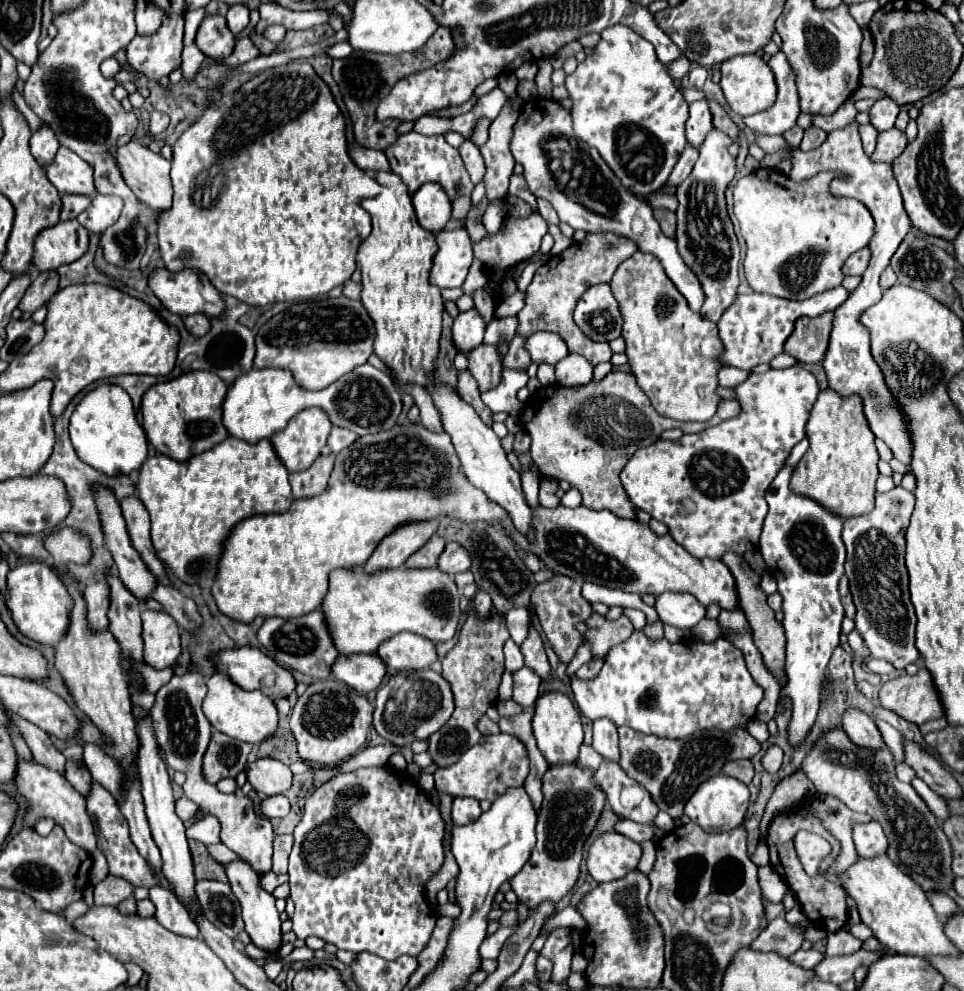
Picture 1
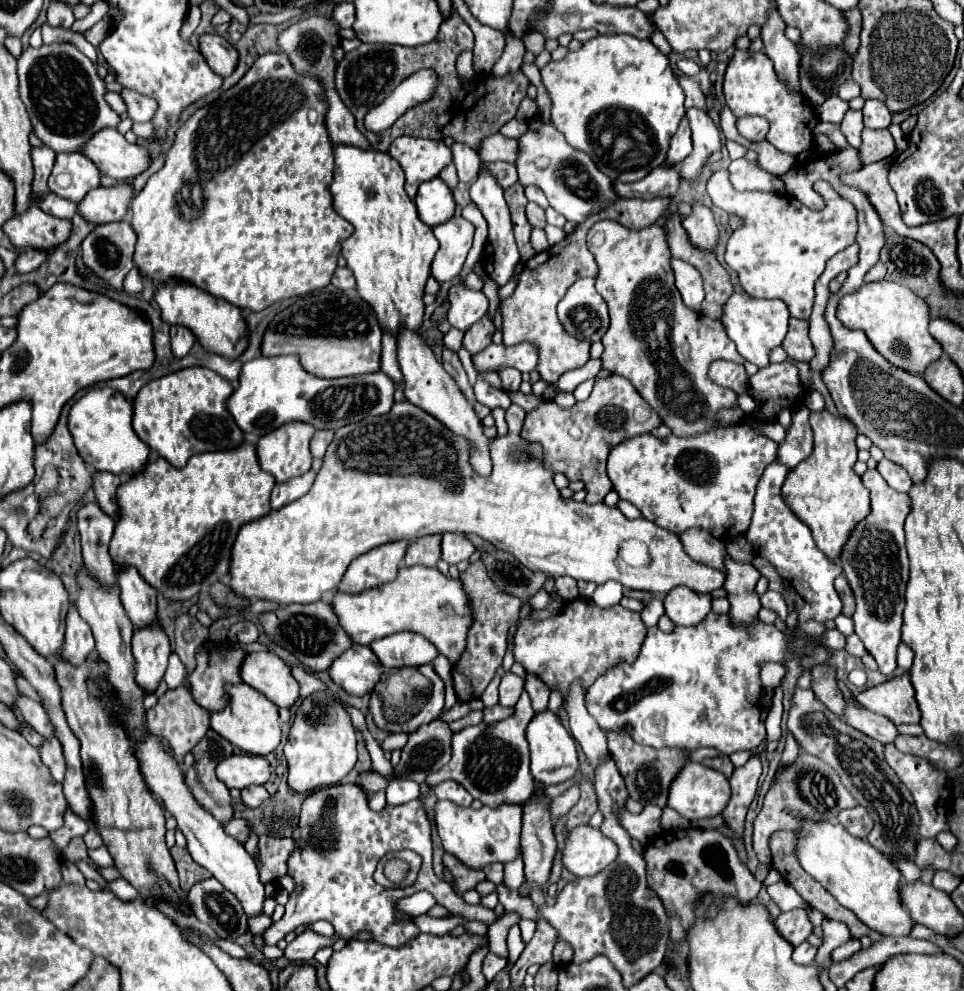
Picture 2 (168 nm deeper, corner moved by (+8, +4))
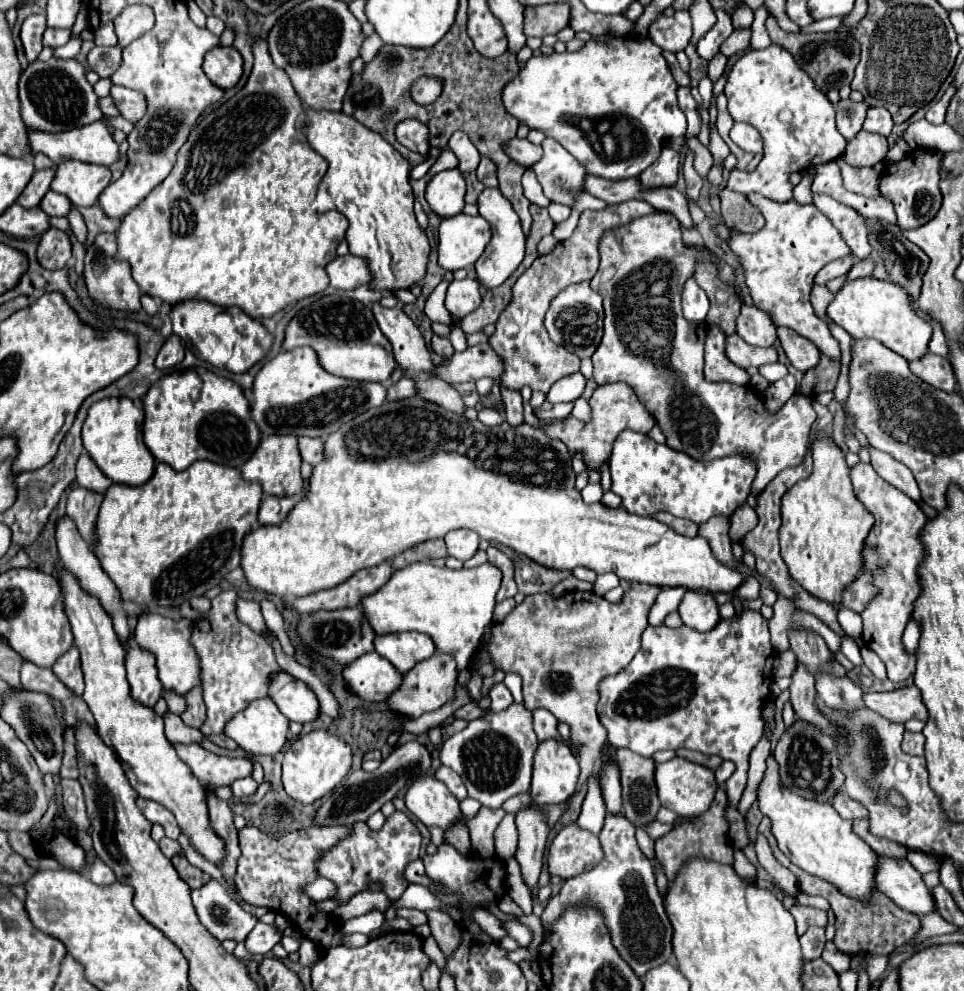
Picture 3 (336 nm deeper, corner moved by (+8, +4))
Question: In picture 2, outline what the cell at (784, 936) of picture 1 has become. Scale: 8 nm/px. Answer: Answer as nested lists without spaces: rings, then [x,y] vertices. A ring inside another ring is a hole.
[[[797,908],[797,910],[789,910],[789,912],[781,912],[775,920],[773,920],[777,932],[791,944],[791,946],[799,946],[811,932],[813,926],[807,918],[807,910],[805,908]]]

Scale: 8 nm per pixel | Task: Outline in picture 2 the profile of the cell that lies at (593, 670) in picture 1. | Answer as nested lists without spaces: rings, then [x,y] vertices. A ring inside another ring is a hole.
[[[579,682],[571,684],[571,692],[567,692],[565,708],[569,714],[569,730],[573,738],[581,744],[583,752],[591,760],[591,766],[595,768],[597,760],[603,756],[603,752],[607,752],[607,740],[603,730],[589,716],[583,704],[583,698],[585,698],[585,692],[579,688]]]

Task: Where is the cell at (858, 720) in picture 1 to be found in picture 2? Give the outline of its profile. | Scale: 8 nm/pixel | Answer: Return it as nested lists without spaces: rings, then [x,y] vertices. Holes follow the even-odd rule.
[[[815,666],[813,672],[813,692],[815,696],[835,714],[839,714],[841,718],[845,716],[845,700],[835,684],[835,670],[829,666]]]

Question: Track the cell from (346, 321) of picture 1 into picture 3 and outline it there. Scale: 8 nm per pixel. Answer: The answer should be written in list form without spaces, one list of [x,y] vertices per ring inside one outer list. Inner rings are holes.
[[[323,296],[311,306],[303,308],[289,322],[283,342],[285,350],[297,346],[311,346],[327,372],[351,380],[383,384],[385,380],[391,378],[393,370],[397,368],[391,344],[379,332],[371,308],[347,296]]]

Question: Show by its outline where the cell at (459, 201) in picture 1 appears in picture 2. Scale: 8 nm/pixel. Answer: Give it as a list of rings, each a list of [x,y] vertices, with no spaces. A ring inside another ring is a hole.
[[[449,164],[447,168],[443,168],[443,172],[439,174],[439,178],[441,178],[451,190],[459,184],[459,180],[457,180],[457,172],[455,172],[455,166],[453,166],[453,164]]]

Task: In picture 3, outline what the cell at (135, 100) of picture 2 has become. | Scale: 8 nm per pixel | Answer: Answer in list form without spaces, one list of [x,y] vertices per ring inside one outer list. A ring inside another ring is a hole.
[[[111,86],[111,92],[109,96],[115,100],[117,108],[119,108],[119,114],[129,120],[129,122],[137,122],[139,116],[143,116],[145,112],[145,96],[135,90],[129,90],[129,88],[123,88],[123,86]]]

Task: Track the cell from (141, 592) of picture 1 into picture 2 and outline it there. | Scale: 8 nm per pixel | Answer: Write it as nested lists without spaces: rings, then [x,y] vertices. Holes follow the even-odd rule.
[[[119,566],[117,568],[117,586],[121,590],[123,608],[137,628],[147,626],[157,620],[157,590],[153,590],[151,584],[147,584],[133,566]]]

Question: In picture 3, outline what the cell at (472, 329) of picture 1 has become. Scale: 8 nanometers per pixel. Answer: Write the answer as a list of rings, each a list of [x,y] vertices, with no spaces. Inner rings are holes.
[[[463,278],[463,280],[453,280],[447,288],[447,298],[445,298],[445,308],[457,316],[463,318],[469,312],[473,312],[481,304],[481,288],[477,280],[473,278]]]

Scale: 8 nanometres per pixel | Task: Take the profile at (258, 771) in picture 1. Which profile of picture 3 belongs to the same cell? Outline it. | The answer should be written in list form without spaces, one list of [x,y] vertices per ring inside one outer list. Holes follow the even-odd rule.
[[[197,742],[191,744],[173,744],[177,756],[191,768],[193,776],[201,784],[211,786],[229,786],[237,778],[245,778],[251,774],[253,764],[247,758],[229,758],[229,756],[217,756],[205,748],[201,748]]]

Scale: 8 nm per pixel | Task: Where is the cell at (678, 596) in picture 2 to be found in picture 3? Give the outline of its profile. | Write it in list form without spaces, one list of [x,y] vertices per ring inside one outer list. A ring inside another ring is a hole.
[[[685,592],[679,604],[679,614],[683,624],[699,632],[713,630],[721,620],[717,602],[709,594],[697,594],[697,592]]]

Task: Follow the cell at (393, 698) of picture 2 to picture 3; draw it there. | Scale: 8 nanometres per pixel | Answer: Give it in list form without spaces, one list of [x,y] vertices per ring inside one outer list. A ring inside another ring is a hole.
[[[435,652],[431,658],[419,662],[413,670],[409,670],[403,678],[403,684],[397,692],[391,694],[391,698],[387,700],[389,706],[407,716],[407,718],[419,718],[423,712],[431,712],[441,708],[443,704],[447,704],[449,700],[455,698],[455,686],[457,686],[457,666],[451,654],[441,654]]]

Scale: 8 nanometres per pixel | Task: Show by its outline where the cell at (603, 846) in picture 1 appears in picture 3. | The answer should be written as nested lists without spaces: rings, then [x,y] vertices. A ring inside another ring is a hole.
[[[571,824],[553,838],[547,854],[547,868],[551,876],[567,880],[591,870],[601,858],[603,852],[597,836]]]

